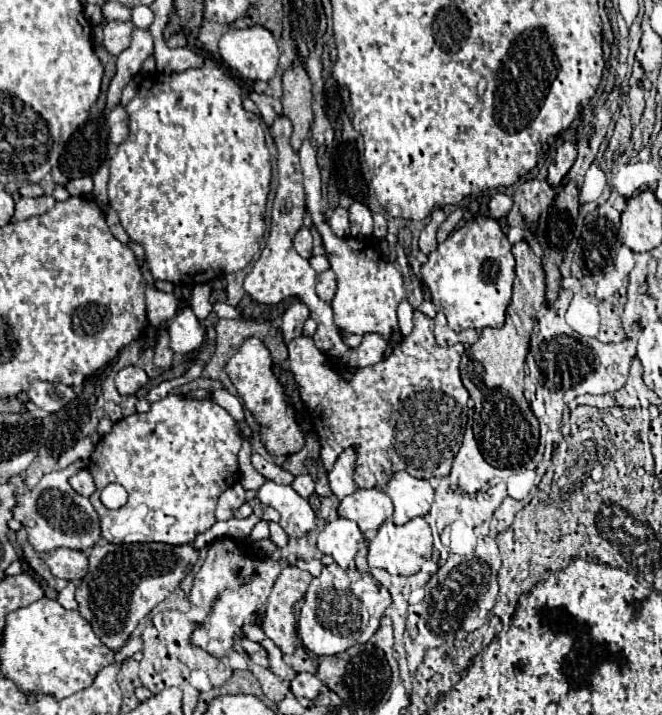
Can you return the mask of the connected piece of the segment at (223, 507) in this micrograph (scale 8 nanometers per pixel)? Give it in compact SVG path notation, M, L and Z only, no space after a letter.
M234 484L232 488L228 488L228 490L218 498L216 520L230 520L244 502L246 502L246 498L244 498L244 488L242 488L240 484Z

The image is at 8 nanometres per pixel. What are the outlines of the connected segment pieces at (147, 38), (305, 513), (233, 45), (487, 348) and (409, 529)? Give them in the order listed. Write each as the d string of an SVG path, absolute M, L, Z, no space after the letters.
M134 28L132 30L132 44L118 56L116 60L116 76L110 82L108 88L108 98L106 98L106 108L104 108L104 116L108 116L112 112L112 108L120 102L120 94L124 90L124 86L130 82L130 78L134 74L140 72L142 62L154 52L154 44L152 44L152 36L148 30L140 30Z
M266 482L258 490L262 504L272 506L280 514L280 526L292 538L302 538L316 528L316 514L308 500L302 498L292 486L280 486L276 482Z
M264 26L228 30L220 42L220 56L242 78L268 82L278 68L278 46Z
M526 240L512 246L515 258L515 280L510 304L506 309L506 324L498 330L482 330L476 344L468 346L460 374L462 384L474 400L476 424L472 424L476 444L484 460L496 468L520 468L530 462L538 448L538 420L524 398L524 358L528 354L528 342L536 308L545 301L545 273L538 256L532 252Z
M414 518L404 526L396 526L394 522L384 522L370 542L368 564L370 568L382 568L394 576L410 576L420 570L420 566L432 556L432 532L424 518Z

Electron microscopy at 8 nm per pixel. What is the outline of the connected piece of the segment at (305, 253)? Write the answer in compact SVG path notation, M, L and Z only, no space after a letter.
M302 228L296 238L294 238L294 248L302 258L310 258L312 256L312 234L308 228Z

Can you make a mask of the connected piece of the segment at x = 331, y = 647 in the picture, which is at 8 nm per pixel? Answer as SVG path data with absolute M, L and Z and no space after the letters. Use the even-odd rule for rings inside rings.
M338 564L326 566L320 576L312 578L306 594L304 606L298 618L298 634L306 650L316 656L334 656L344 652L354 644L364 644L378 630L384 610L390 606L390 592L380 586L370 572L342 570ZM372 610L372 628L370 628Z

